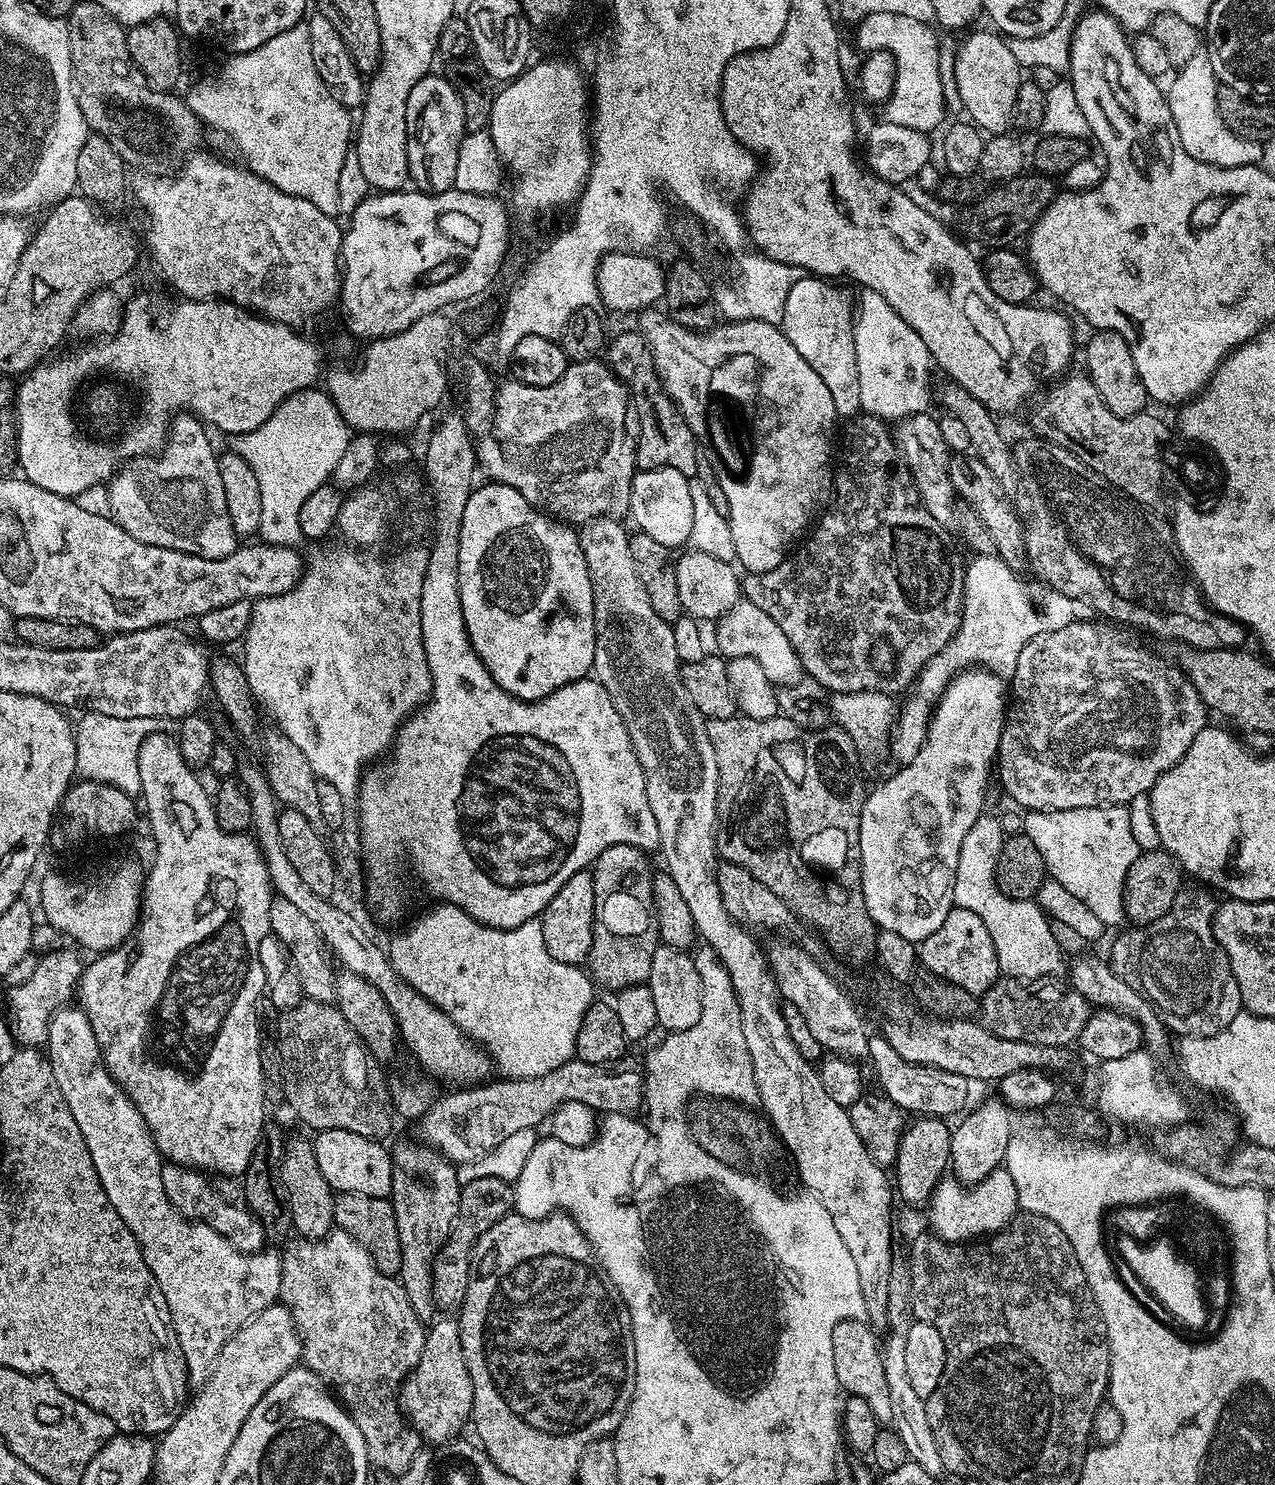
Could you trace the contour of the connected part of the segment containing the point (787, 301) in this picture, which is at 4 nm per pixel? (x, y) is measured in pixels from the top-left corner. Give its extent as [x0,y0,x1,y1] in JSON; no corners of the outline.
[784,274,861,418]

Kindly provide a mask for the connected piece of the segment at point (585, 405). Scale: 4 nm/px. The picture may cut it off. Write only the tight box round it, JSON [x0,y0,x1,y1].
[476,359,638,526]

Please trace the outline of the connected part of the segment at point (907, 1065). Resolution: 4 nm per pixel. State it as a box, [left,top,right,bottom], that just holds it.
[867,1034,970,1118]

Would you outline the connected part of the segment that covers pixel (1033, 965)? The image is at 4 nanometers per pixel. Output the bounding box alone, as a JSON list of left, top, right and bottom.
[953,814,1065,980]

